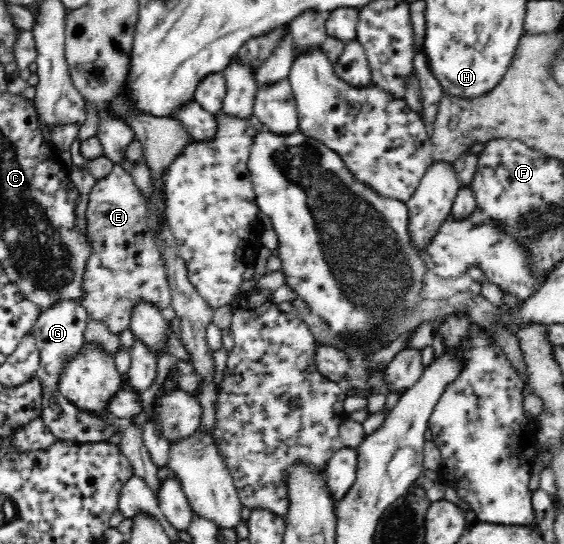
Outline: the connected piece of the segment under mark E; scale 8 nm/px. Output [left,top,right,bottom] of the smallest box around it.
[79,166,171,334]

